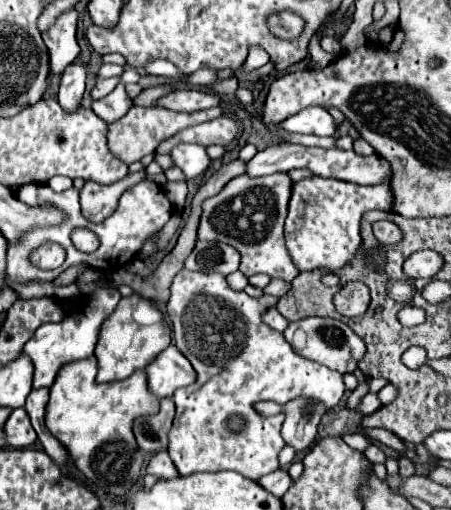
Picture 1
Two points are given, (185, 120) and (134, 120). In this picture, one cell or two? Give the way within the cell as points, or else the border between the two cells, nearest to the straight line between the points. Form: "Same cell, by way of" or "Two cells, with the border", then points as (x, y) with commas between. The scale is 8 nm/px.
Same cell, by way of (160, 127)

